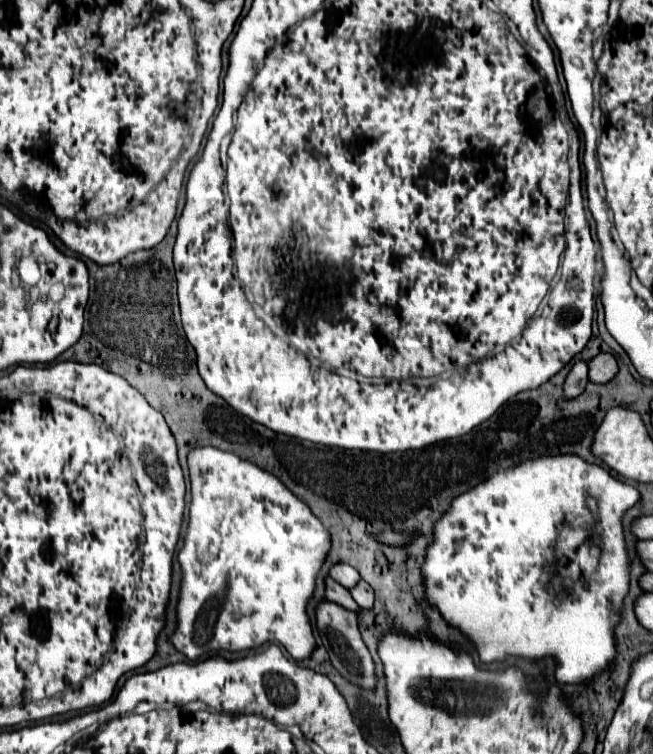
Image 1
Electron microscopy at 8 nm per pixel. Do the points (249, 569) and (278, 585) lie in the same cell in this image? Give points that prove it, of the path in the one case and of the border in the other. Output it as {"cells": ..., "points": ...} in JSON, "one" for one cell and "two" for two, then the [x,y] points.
{"cells":"one","points":[[274,586]]}

